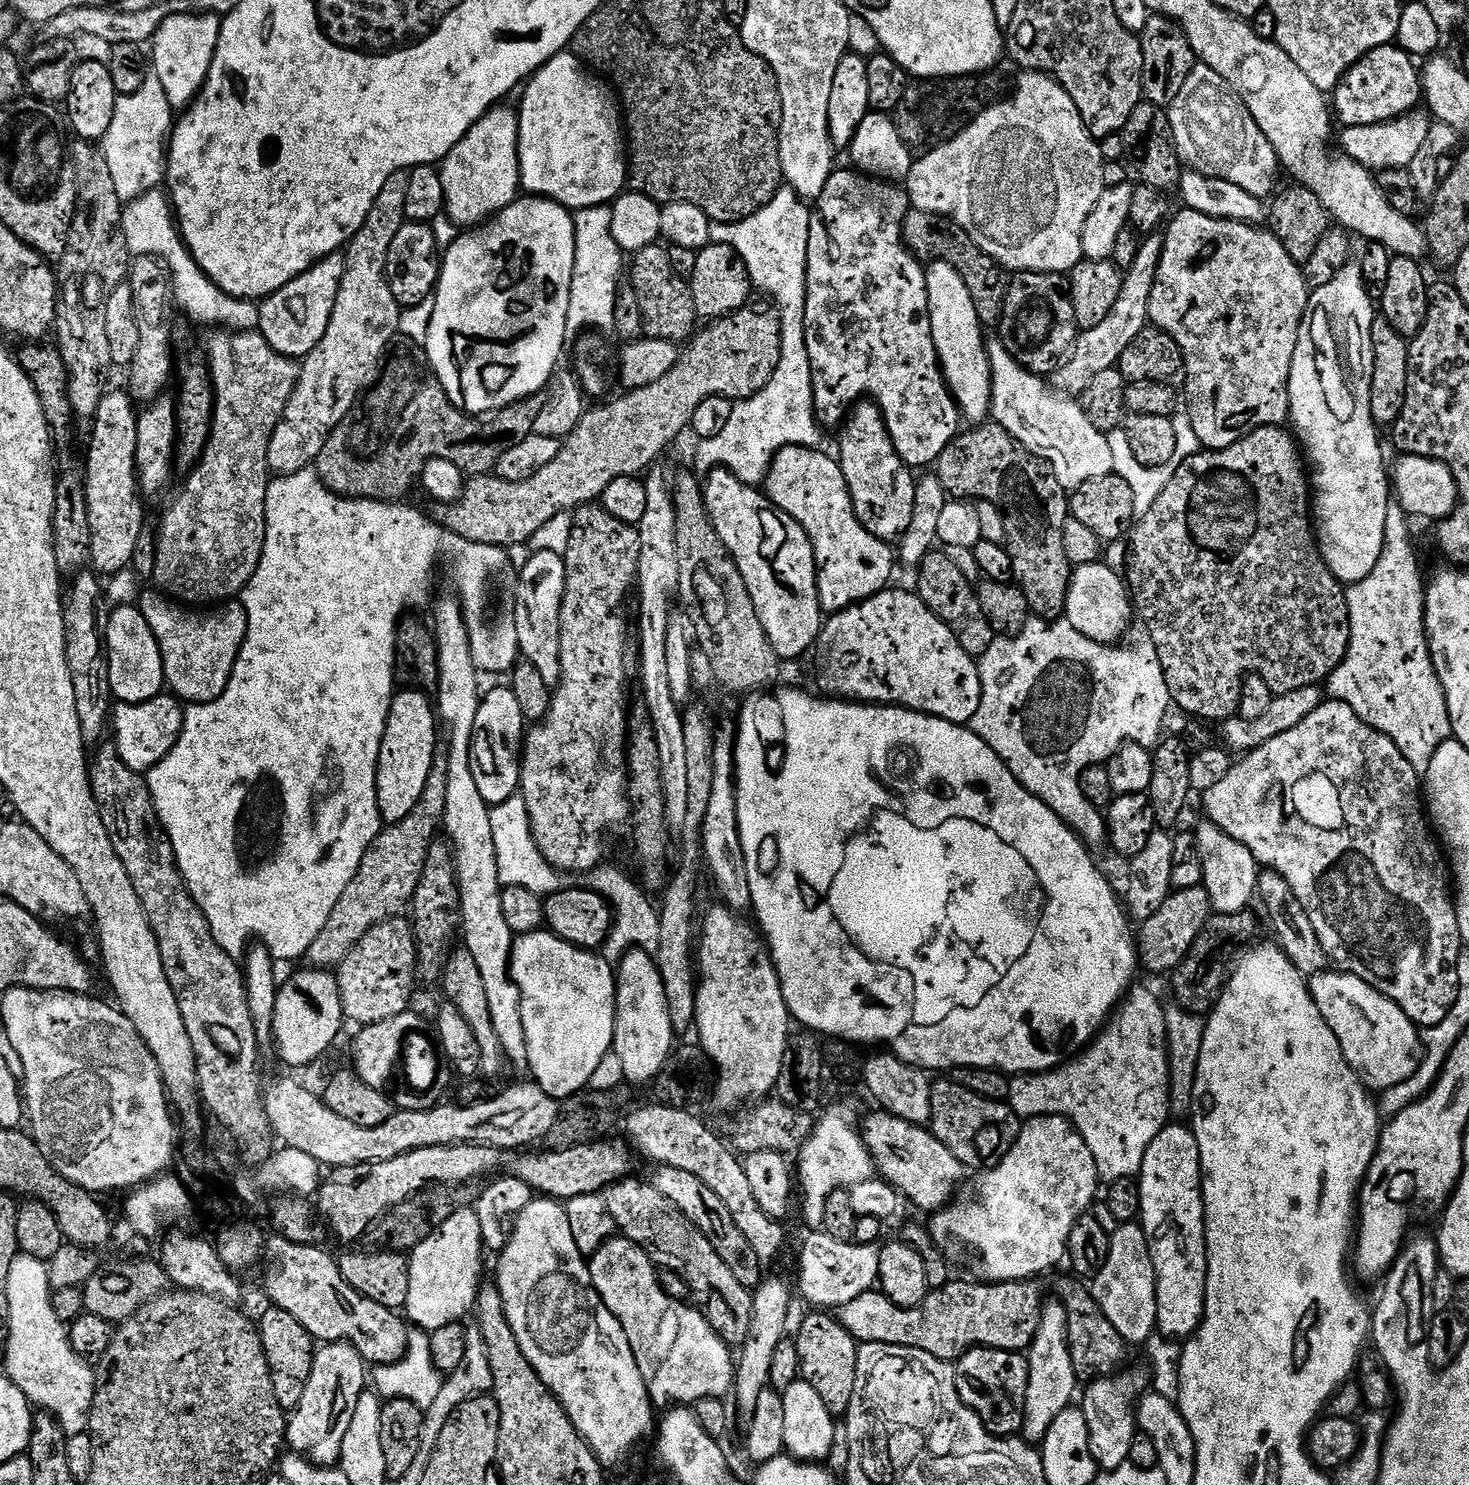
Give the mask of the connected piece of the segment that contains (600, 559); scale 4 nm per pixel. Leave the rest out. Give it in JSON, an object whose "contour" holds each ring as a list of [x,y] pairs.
{"contour":[[[591,502],[582,504],[575,509],[572,520],[572,529],[568,532],[568,541],[562,547],[562,555],[565,562],[565,594],[560,606],[560,662],[561,674],[558,687],[551,693],[551,708],[543,718],[527,729],[522,745],[520,758],[520,787],[519,795],[523,797],[526,810],[529,814],[529,826],[532,828],[532,836],[538,850],[549,861],[553,868],[561,873],[576,872],[579,868],[592,870],[601,863],[600,855],[604,848],[600,845],[600,835],[616,828],[619,824],[627,825],[630,820],[630,805],[628,802],[628,778],[626,775],[626,731],[630,715],[628,704],[628,692],[624,689],[624,683],[628,680],[628,624],[622,617],[616,616],[628,591],[633,591],[637,583],[639,570],[639,534],[633,525],[614,518],[599,503]]]}

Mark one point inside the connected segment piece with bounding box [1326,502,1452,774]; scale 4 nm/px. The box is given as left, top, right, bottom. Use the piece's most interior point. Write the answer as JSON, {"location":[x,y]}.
{"location":[1386,675]}

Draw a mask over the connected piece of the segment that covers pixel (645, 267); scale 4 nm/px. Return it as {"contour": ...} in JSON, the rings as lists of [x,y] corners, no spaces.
{"contour":[[[659,243],[651,244],[638,250],[631,257],[632,281],[630,281],[630,287],[632,293],[636,295],[636,301],[644,319],[643,335],[653,340],[684,342],[693,335],[698,324],[692,301],[692,289],[689,281],[677,274],[674,266],[670,266],[668,248],[660,247]]]}

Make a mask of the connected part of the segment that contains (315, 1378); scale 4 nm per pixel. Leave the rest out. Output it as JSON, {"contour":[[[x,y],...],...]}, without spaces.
{"contour":[[[328,1342],[313,1353],[311,1372],[298,1406],[285,1425],[287,1447],[317,1466],[335,1467],[341,1456],[342,1439],[350,1428],[354,1406],[365,1391],[363,1368],[366,1362],[347,1342]]]}

